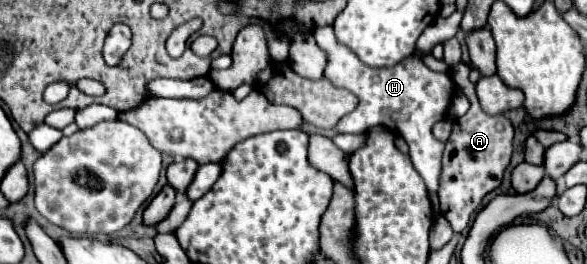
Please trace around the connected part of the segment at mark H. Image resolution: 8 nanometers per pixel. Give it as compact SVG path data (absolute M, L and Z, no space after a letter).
M320 27L314 31L314 37L318 45L328 53L328 65L324 75L336 85L352 91L360 103L358 107L346 115L336 125L336 131L340 133L364 133L370 127L386 127L390 131L400 133L408 147L410 147L410 159L424 179L428 191L438 191L438 177L442 167L442 155L444 143L436 141L432 135L432 125L442 121L446 117L450 99L454 95L454 81L450 73L436 73L428 69L418 55L408 55L402 59L402 63L396 63L394 67L366 67L348 47L336 41L332 27Z

